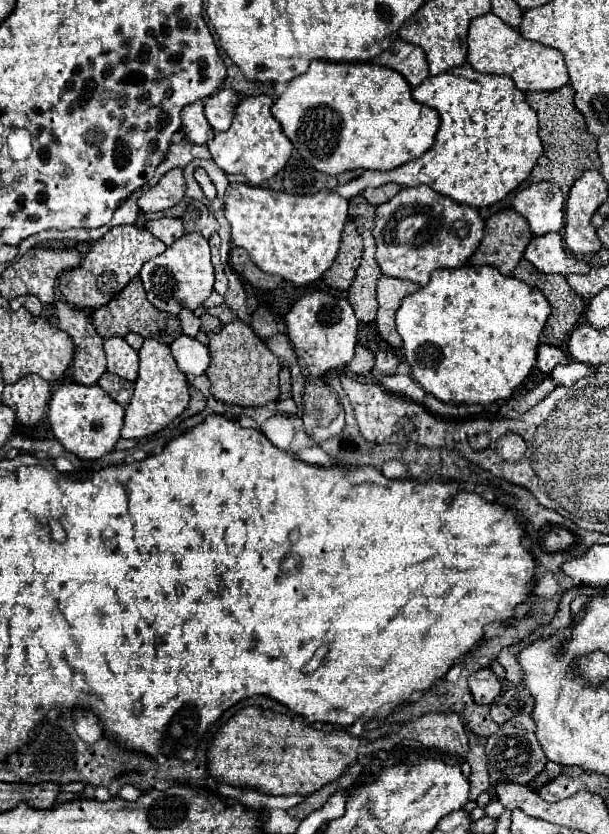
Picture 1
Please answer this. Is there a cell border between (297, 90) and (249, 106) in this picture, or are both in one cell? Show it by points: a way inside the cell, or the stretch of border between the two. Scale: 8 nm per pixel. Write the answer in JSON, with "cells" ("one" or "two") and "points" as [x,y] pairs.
{"cells":"two","points":[[274,101],[271,108],[272,115],[282,126],[282,131],[284,131],[286,137],[293,143],[295,151]]}

